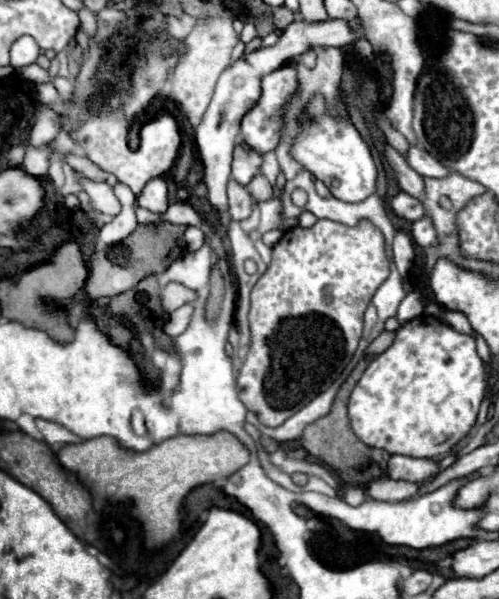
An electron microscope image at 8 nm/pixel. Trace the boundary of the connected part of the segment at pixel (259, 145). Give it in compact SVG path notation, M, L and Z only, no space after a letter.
M284 64L278 70L270 72L266 78L262 78L262 96L258 100L258 104L242 118L242 140L258 150L260 154L266 154L270 150L274 150L280 142L280 130L284 126L284 104L300 90L300 82L298 82L298 72L296 66L292 64Z

